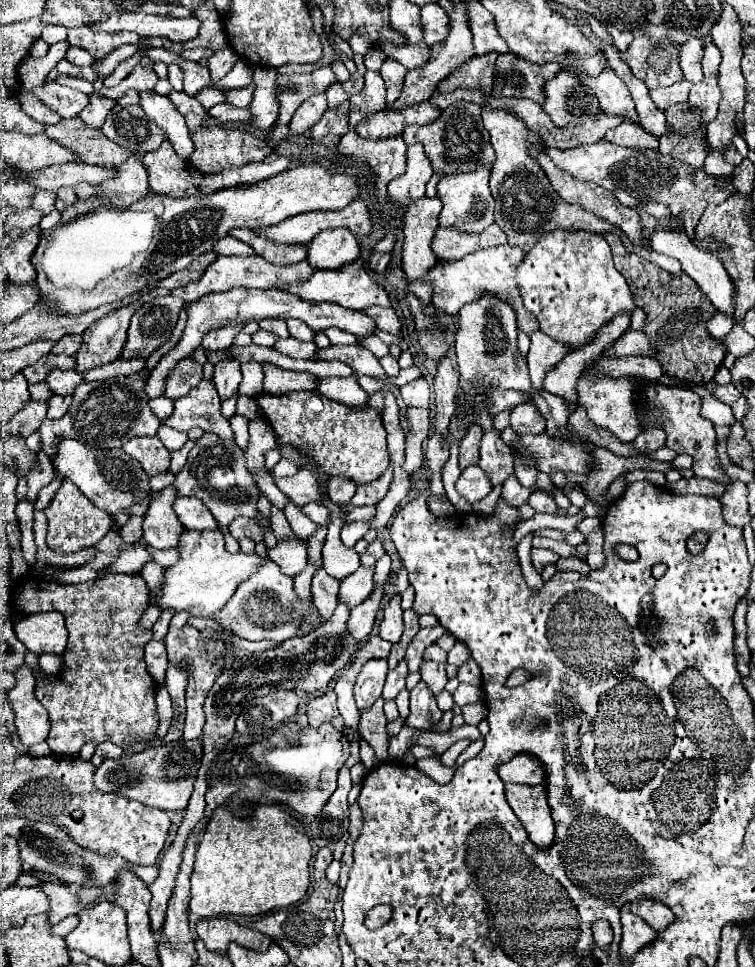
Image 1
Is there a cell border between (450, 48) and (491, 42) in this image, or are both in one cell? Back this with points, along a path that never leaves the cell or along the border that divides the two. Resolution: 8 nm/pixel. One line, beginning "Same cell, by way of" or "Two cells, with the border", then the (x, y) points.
Two cells, with the border (467, 2), (466, 6), (468, 9), (469, 25), (470, 30), (473, 34), (473, 45), (476, 51), (476, 55)

